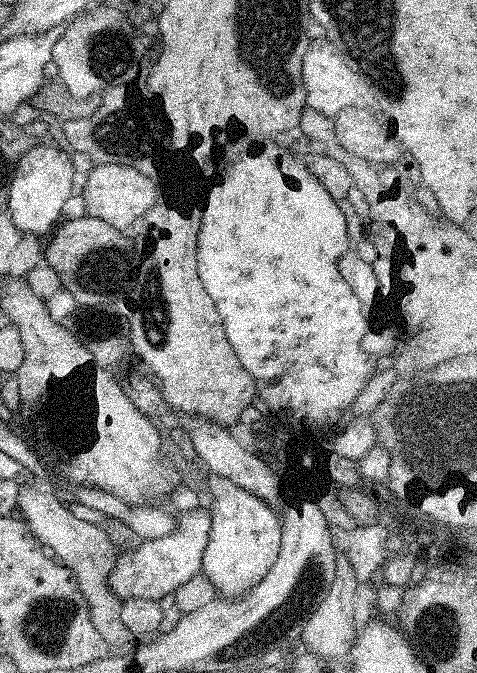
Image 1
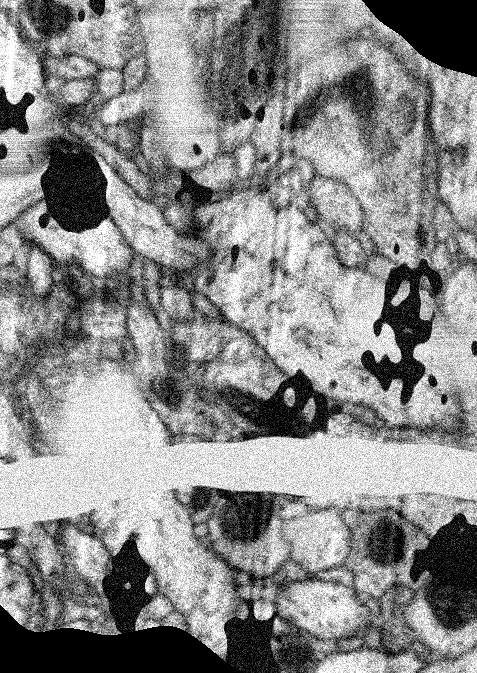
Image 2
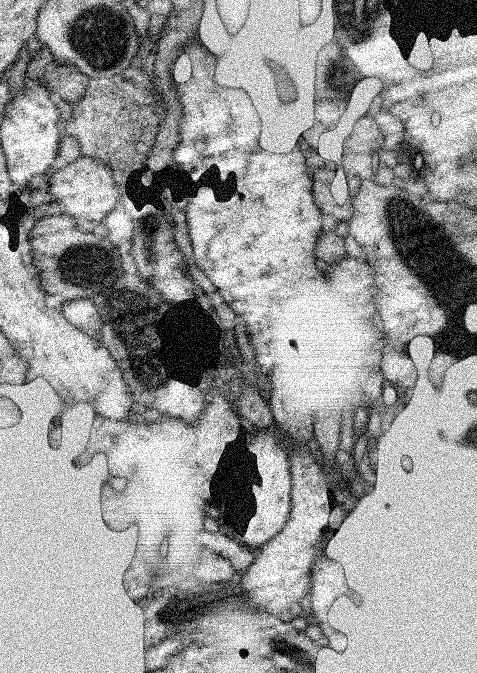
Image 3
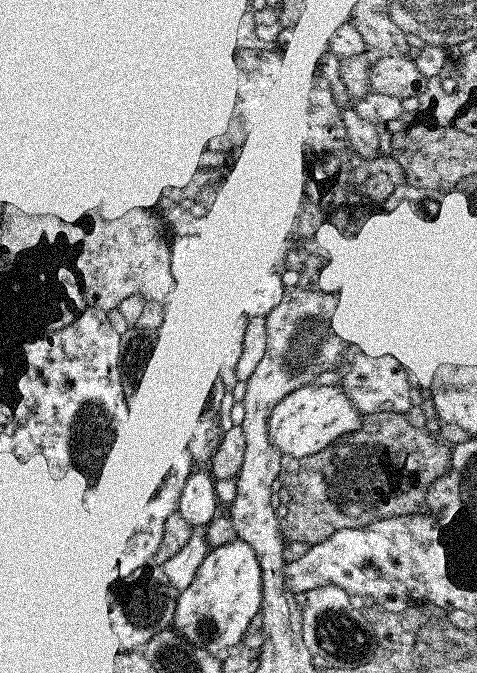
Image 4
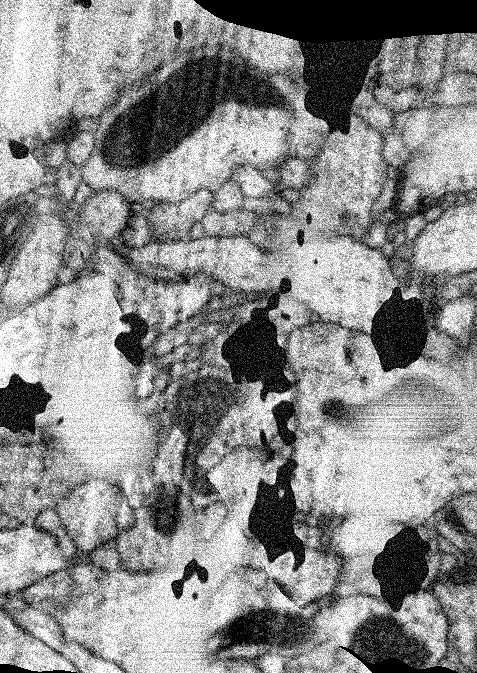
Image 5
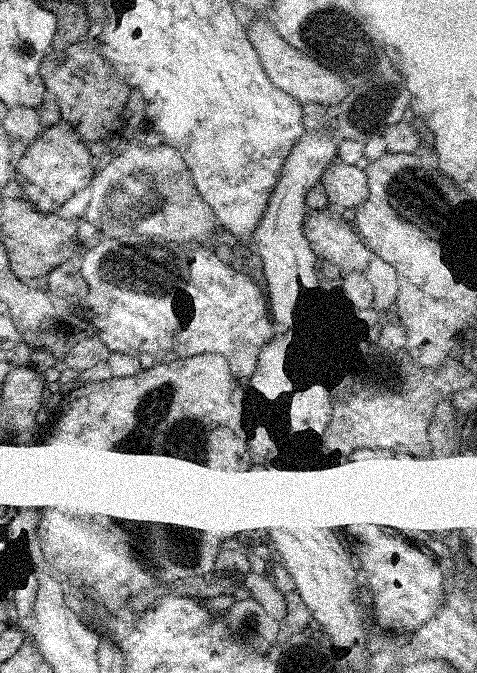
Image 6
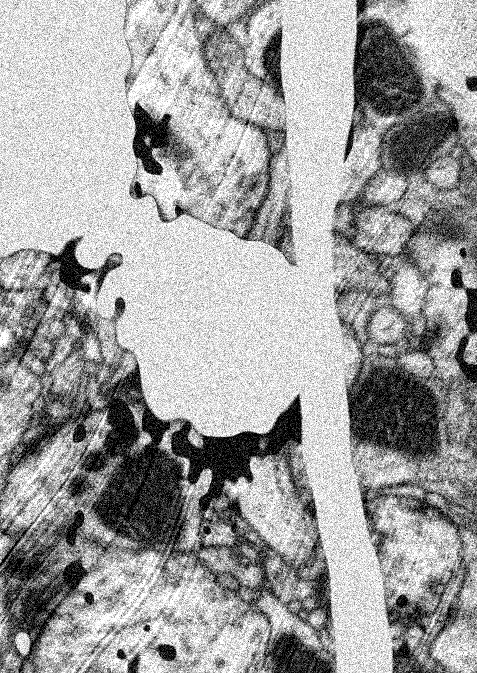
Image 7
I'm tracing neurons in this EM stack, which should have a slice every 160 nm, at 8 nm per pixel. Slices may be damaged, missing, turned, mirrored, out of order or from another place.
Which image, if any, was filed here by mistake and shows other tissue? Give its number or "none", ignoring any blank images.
4

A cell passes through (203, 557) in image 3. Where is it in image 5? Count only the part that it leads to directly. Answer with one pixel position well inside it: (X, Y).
(436, 346)

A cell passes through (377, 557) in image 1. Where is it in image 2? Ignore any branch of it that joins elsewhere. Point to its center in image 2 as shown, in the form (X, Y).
(140, 101)

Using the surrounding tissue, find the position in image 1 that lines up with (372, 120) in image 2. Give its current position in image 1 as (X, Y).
(460, 282)

